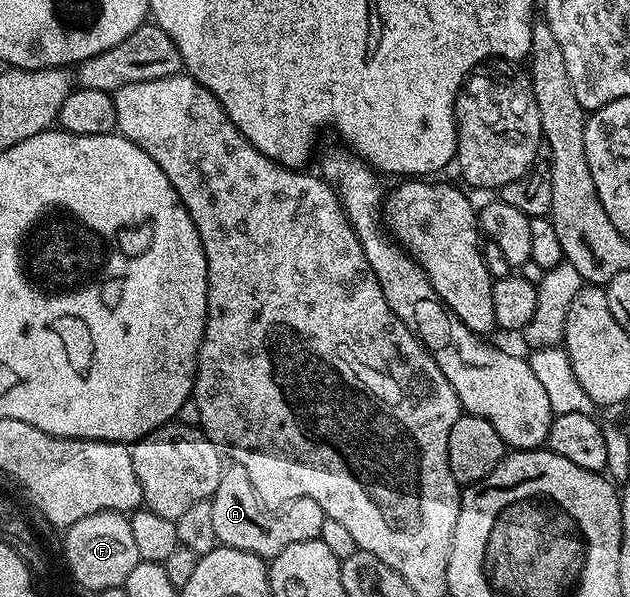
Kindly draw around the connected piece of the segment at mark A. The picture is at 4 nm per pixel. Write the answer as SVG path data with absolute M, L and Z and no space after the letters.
M236 462L223 466L220 485L216 485L216 493L210 496L209 501L219 544L259 555L267 561L284 553L288 545L322 538L324 521L327 519L324 509L320 509L320 505L316 505L312 497L300 497L285 509L263 507L257 493L252 489L248 469Z

